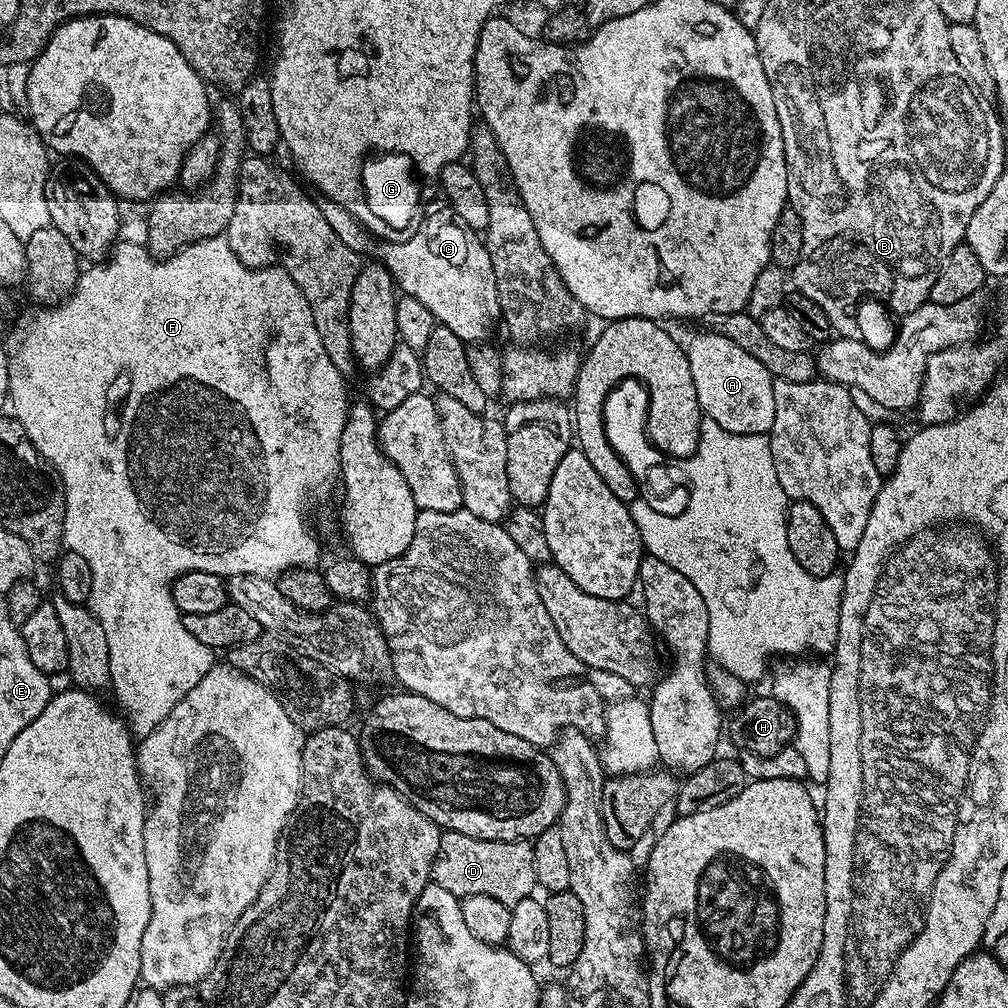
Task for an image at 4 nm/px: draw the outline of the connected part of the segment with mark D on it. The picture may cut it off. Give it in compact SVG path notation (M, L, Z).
M441 831L438 854L432 863L431 883L442 886L442 890L450 890L458 898L472 894L490 894L490 898L498 898L498 902L509 906L529 899L538 885L534 874L534 850L526 840L483 840L482 838L466 838L466 834Z

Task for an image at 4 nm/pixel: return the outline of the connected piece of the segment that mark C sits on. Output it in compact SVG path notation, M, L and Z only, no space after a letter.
M322 195L315 197L316 205L322 211L322 216L326 218L334 234L338 235L343 243L350 250L362 258L375 258L382 263L384 268L393 278L393 283L397 289L406 296L417 298L422 306L426 306L434 314L437 323L457 334L463 342L485 343L496 324L501 321L501 303L498 302L497 283L494 277L494 268L491 265L488 248L483 239L472 228L466 226L462 218L458 218L448 202L437 198L430 203L425 203L423 214L415 227L416 232L404 242L384 242L381 243L367 225L354 218L344 206L340 206L333 199Z

